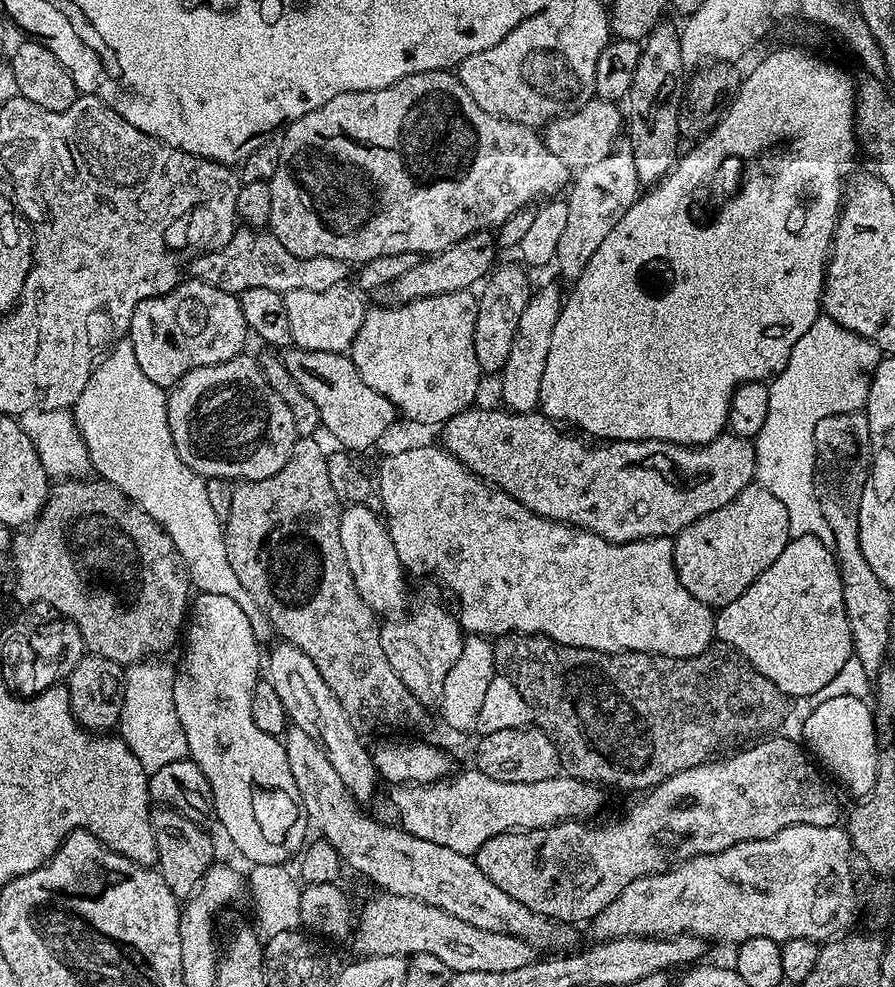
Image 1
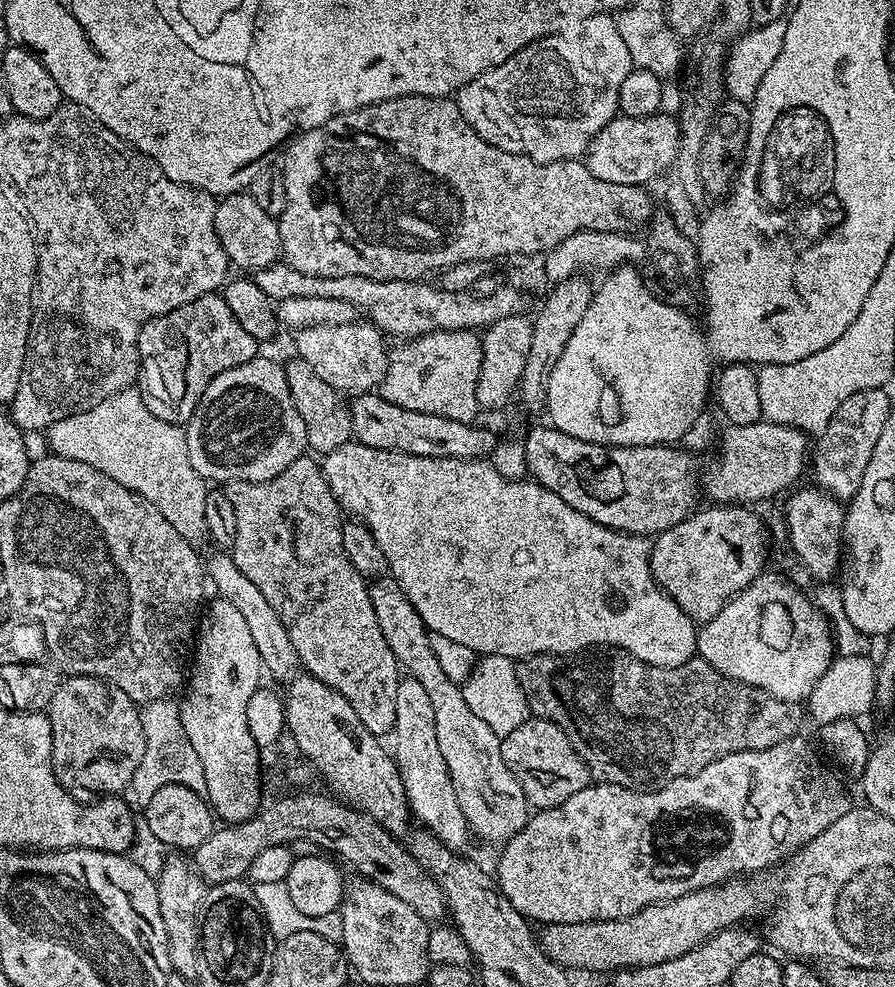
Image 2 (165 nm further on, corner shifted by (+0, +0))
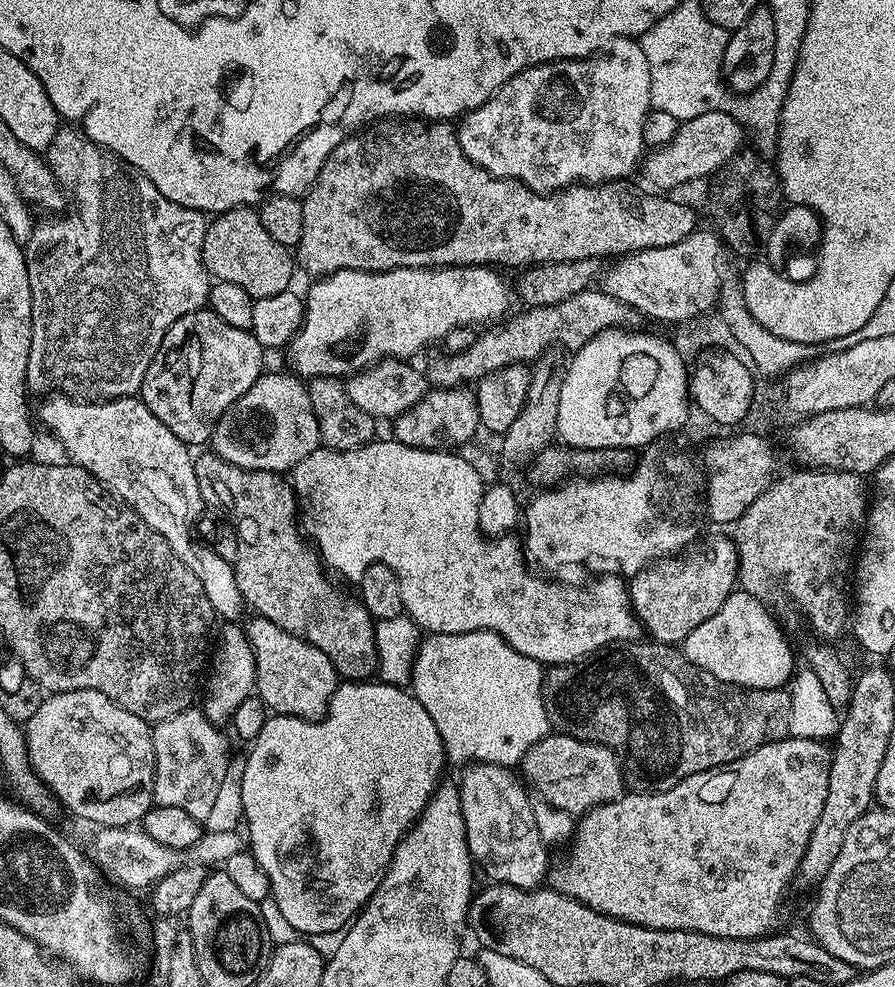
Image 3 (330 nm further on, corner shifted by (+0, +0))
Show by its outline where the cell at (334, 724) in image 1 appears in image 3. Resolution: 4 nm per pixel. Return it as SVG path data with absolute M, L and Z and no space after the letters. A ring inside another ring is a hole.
M48 394L43 397L44 400L40 404L40 416L38 412L38 420L44 424L48 424L48 428L54 435L60 439L60 444L69 452L71 463L78 464L80 467L87 470L87 472L94 478L98 478L100 483L116 497L117 500L123 500L124 503L131 506L132 509L138 513L142 518L142 522L146 522L146 526L150 526L158 534L162 534L162 538L166 538L166 542L170 546L170 550L174 550L174 554L188 567L194 574L194 578L198 578L198 582L202 582L202 590L206 590L206 598L210 601L213 613L217 617L221 616L221 621L224 622L236 622L241 618L240 615L246 612L246 605L242 598L242 590L238 590L238 582L236 581L236 570L233 561L226 558L218 558L218 554L214 554L214 550L208 547L207 543L203 539L198 538L197 533L194 531L194 524L192 528L192 520L199 521L201 519L200 511L206 508L202 494L198 490L198 478L194 474L194 456L191 452L189 445L185 444L183 440L180 440L168 429L162 422L158 422L158 418L154 418L154 414L151 410L145 406L144 401L136 396L118 396L114 400L101 400L99 402L85 402L80 398L73 398L70 396L61 396L59 394Z

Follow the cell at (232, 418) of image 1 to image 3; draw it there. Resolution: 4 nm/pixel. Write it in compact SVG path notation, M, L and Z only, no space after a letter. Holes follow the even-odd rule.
M284 370L265 371L234 406L224 411L210 441L211 451L234 466L277 474L287 473L318 447L318 418L314 418L314 406L310 406L308 385L301 377Z

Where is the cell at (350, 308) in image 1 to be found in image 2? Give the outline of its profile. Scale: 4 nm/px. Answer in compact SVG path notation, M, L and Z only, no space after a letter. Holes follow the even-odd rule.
M362 323L314 325L295 333L297 357L310 362L314 371L341 394L359 394L379 389L388 369L389 349L384 348L385 333L375 323Z

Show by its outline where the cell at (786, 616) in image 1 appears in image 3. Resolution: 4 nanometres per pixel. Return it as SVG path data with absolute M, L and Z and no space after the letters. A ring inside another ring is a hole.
M733 590L722 602L718 614L690 630L682 645L684 656L694 666L714 674L714 678L737 684L739 688L784 688L794 676L792 648L764 603L759 596Z

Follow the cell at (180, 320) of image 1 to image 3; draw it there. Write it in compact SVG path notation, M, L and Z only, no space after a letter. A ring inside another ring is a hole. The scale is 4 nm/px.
M207 307L200 308L178 318L178 322L166 330L166 338L162 338L162 346L154 354L144 380L140 383L139 399L144 401L158 422L162 422L185 444L207 445L224 411L234 406L234 402L238 402L238 398L242 398L242 394L246 394L246 390L250 390L250 386L254 386L254 382L264 375L265 351L249 329L230 326Z

